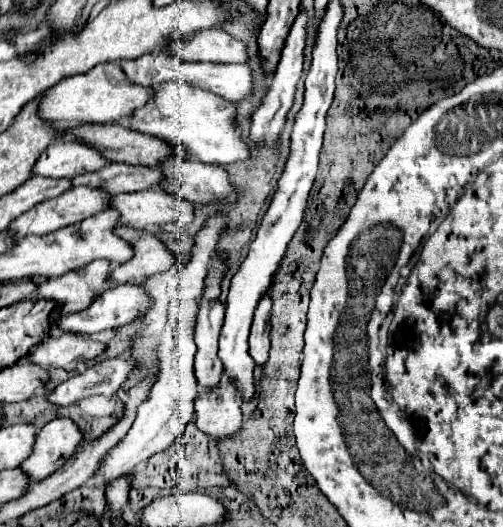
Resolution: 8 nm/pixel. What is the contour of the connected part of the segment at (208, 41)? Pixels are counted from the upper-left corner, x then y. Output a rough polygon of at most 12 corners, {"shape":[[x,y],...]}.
{"shape":[[224,30],[174,40],[187,62],[248,62],[246,44]]}

